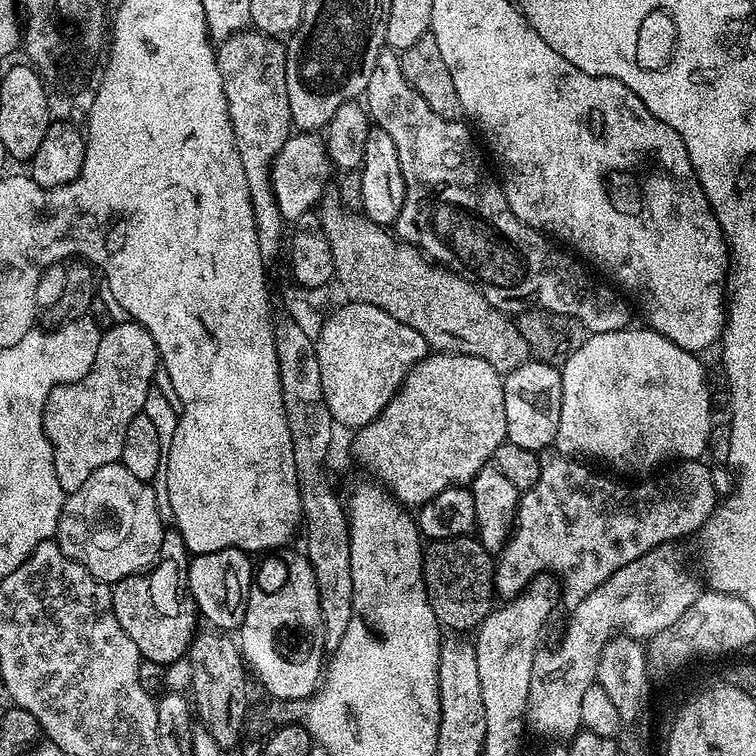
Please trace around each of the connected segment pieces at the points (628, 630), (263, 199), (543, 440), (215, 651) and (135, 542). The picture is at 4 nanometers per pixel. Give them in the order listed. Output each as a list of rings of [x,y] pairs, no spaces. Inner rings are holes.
[[[661,546],[655,548],[654,550],[650,550],[646,554],[642,554],[642,558],[638,558],[634,562],[630,562],[626,566],[622,566],[622,570],[618,570],[614,574],[610,574],[610,578],[606,578],[606,582],[602,582],[602,586],[598,586],[590,593],[588,596],[584,596],[581,600],[575,601],[574,607],[571,609],[570,615],[574,618],[574,624],[566,624],[566,627],[570,629],[570,638],[568,639],[568,652],[572,652],[572,662],[570,662],[570,672],[566,674],[566,682],[562,682],[562,684],[558,684],[558,686],[548,686],[548,672],[532,672],[530,674],[530,686],[529,686],[529,696],[528,696],[528,704],[527,704],[527,713],[526,720],[530,725],[532,723],[532,728],[536,732],[545,732],[546,735],[552,736],[548,738],[564,738],[560,736],[566,736],[566,738],[572,738],[576,736],[578,732],[581,731],[582,725],[580,723],[580,715],[582,714],[582,694],[586,694],[586,690],[590,690],[590,686],[595,681],[596,678],[596,663],[599,660],[600,651],[604,646],[606,646],[608,640],[611,640],[617,634],[640,634],[638,632],[645,632],[648,638],[653,636],[657,636],[662,630],[666,630],[670,626],[674,624],[686,612],[688,607],[691,606],[694,601],[699,598],[700,593],[702,591],[701,581],[698,579],[696,581],[696,576],[691,572],[690,569],[687,568],[686,565],[680,561],[680,556],[675,552],[675,547],[672,546]]]
[[[245,30],[219,41],[216,61],[222,74],[236,149],[248,179],[248,193],[252,196],[258,250],[264,261],[272,262],[280,252],[283,236],[285,239],[286,221],[276,205],[269,169],[294,128],[286,94],[286,48],[279,39]]]
[[[529,362],[518,366],[503,377],[504,401],[506,402],[507,443],[522,446],[539,453],[555,441],[560,417],[562,382],[560,368],[551,364]]]
[[[220,630],[197,631],[186,653],[186,664],[192,667],[192,692],[198,720],[203,727],[214,734],[222,747],[235,749],[240,730],[245,729],[244,707],[248,704],[248,680],[244,677],[246,665],[240,645],[231,635]]]
[[[119,462],[94,470],[94,474],[90,474],[90,478],[86,478],[86,482],[78,486],[78,490],[67,493],[64,513],[60,515],[56,527],[54,537],[56,543],[70,559],[86,566],[86,570],[90,570],[94,578],[109,586],[117,584],[127,576],[149,571],[157,563],[161,555],[160,547],[164,544],[164,524],[160,521],[160,504],[156,501],[156,492],[152,487],[149,481],[134,478],[134,474],[130,474],[130,470],[126,470],[126,466]]]

